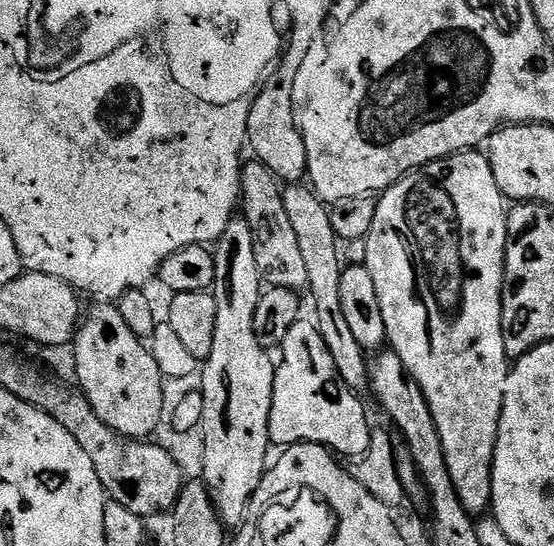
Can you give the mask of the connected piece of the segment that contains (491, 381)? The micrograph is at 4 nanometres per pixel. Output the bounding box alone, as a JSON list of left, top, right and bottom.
[362,149,509,517]

